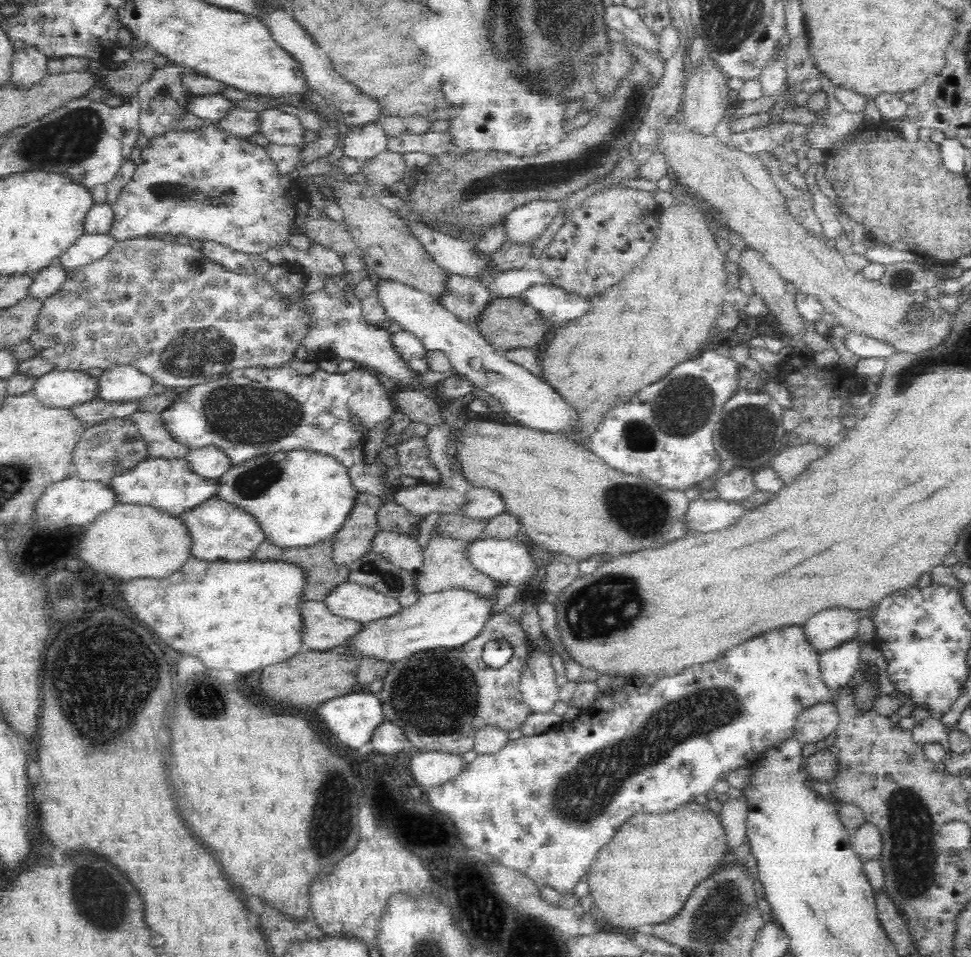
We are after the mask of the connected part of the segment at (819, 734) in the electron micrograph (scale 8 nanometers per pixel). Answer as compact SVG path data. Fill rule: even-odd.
M834 703L815 704L797 716L793 737L803 745L818 743L831 735L838 723L839 714Z

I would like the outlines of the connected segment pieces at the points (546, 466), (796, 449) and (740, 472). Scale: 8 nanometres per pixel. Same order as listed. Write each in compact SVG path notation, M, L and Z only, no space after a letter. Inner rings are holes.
M471 419L455 443L456 459L462 465L470 486L488 488L504 496L505 512L517 516L524 539L546 548L546 557L557 553L580 562L586 558L630 554L644 548L658 548L688 536L686 524L688 498L680 490L668 490L642 476L628 475L608 467L584 443L532 430L523 425L476 422Z
M814 443L790 445L770 460L768 466L778 473L780 479L784 480L784 485L790 485L808 469L812 461L819 459L826 452L828 452L826 447Z
M732 469L727 475L715 478L717 497L730 502L743 502L758 491L753 472L748 469Z

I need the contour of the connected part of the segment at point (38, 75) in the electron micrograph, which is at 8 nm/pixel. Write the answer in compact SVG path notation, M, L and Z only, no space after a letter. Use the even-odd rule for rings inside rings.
M36 47L15 52L11 64L11 82L18 88L32 88L47 75L49 58Z

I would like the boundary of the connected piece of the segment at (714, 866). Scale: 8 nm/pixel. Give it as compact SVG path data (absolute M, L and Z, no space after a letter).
M694 801L676 808L676 812L664 814L636 814L620 826L610 844L598 851L598 856L587 872L589 894L594 904L604 912L607 927L615 925L636 929L643 924L662 924L672 920L690 892L714 872L720 870L720 860L726 856L727 838L721 818L706 807Z

